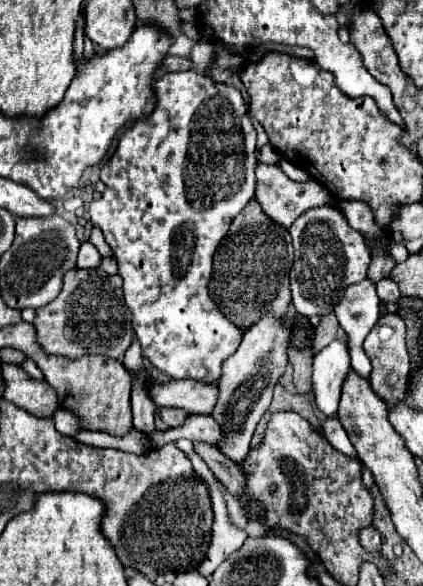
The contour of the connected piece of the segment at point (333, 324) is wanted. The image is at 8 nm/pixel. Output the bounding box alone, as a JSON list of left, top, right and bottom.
[311,313,347,353]

